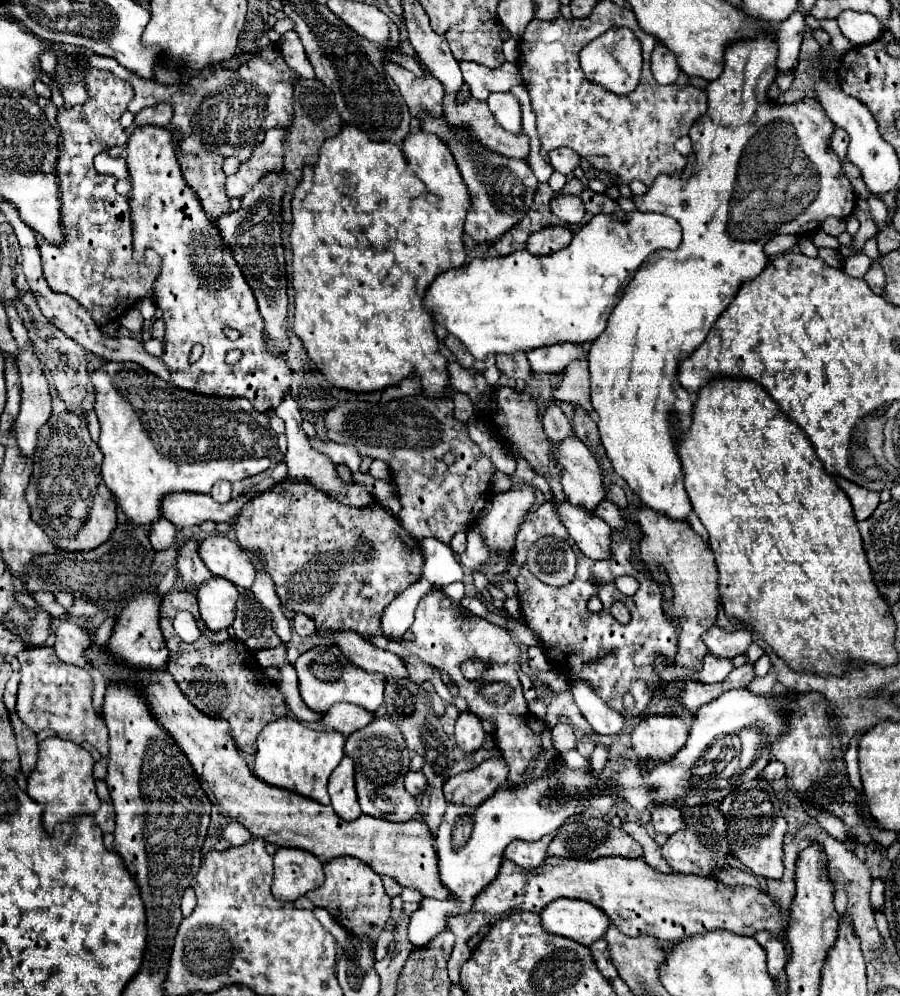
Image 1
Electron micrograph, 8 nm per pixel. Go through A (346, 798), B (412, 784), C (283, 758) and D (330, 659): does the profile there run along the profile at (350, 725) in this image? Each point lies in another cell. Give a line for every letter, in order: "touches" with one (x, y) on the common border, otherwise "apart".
A: apart
B: apart
C: touches (333, 731)
D: touches (349, 703)

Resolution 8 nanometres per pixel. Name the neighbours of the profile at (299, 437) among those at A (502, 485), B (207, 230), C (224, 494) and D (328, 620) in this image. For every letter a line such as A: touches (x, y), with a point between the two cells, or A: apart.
A: apart
B: touches (281, 400)
C: apart
D: touches (328, 495)

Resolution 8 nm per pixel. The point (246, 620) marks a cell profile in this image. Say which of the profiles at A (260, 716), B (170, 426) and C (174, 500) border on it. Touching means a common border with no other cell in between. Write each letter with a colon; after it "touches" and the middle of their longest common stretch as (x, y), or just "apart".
A: touches (244, 644)
B: apart
C: apart

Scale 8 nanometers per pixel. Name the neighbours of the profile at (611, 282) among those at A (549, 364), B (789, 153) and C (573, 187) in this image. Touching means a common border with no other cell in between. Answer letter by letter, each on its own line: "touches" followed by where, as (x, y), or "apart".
A: touches (555, 344)
B: touches (643, 260)
C: touches (613, 214)

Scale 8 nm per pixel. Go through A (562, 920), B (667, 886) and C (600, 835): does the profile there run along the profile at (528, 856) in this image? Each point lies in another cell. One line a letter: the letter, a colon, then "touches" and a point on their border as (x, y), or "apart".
A: apart
B: touches (523, 867)
C: touches (548, 844)

